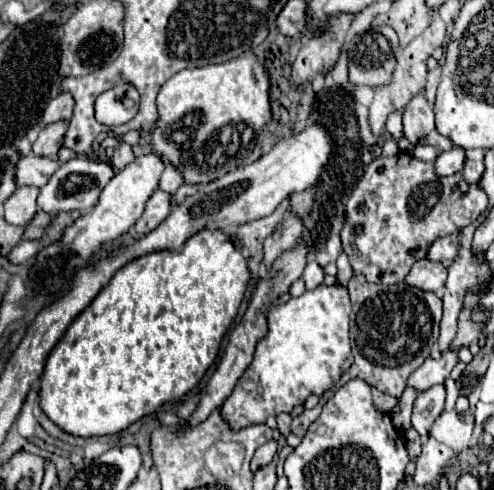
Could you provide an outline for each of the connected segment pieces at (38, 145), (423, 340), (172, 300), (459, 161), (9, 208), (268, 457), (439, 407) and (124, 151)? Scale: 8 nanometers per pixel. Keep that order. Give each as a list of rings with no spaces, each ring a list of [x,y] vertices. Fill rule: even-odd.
[[[54,122],[50,126],[44,126],[38,134],[38,140],[32,144],[32,152],[36,156],[56,156],[56,152],[62,148],[66,122]]]
[[[352,276],[348,282],[350,300],[352,300],[352,324],[350,324],[350,340],[354,364],[350,370],[342,374],[334,388],[326,390],[316,408],[304,410],[300,416],[292,420],[292,434],[304,436],[308,426],[318,418],[322,406],[332,396],[332,392],[344,386],[352,378],[360,378],[370,386],[386,392],[390,396],[400,398],[400,392],[406,388],[408,376],[430,356],[432,346],[438,340],[438,324],[442,316],[440,298],[434,292],[424,292],[420,288],[412,288],[408,284],[370,284],[364,276]]]
[[[202,228],[196,234],[192,234],[184,246],[180,250],[156,250],[150,254],[144,254],[132,262],[128,262],[124,268],[120,268],[110,282],[98,292],[98,296],[72,320],[72,324],[68,326],[64,338],[56,344],[56,348],[50,352],[48,356],[48,370],[44,366],[44,374],[42,374],[42,386],[40,386],[40,408],[44,410],[44,414],[56,422],[60,428],[64,428],[66,432],[74,434],[74,436],[104,436],[104,434],[116,434],[120,430],[124,430],[126,426],[130,426],[132,422],[136,422],[138,418],[158,410],[164,402],[176,402],[180,400],[188,390],[192,390],[200,378],[204,376],[204,372],[210,368],[210,364],[216,360],[218,350],[220,350],[220,342],[226,334],[226,330],[230,328],[240,302],[244,298],[246,286],[250,280],[250,270],[248,270],[248,260],[242,256],[240,246],[232,240],[230,234],[226,234],[224,230],[210,230],[210,228]]]
[[[452,148],[450,152],[438,154],[438,158],[434,160],[434,170],[436,170],[438,176],[450,176],[450,174],[456,174],[456,172],[462,170],[464,160],[466,160],[464,150]]]
[[[20,186],[16,188],[16,192],[4,202],[6,208],[6,222],[14,224],[14,226],[26,226],[38,206],[36,206],[36,196],[38,196],[38,188],[36,186]]]
[[[270,440],[270,442],[262,444],[262,446],[254,452],[254,458],[252,458],[252,464],[250,464],[252,472],[256,472],[258,468],[262,468],[262,466],[270,464],[274,456],[276,456],[276,442],[274,442],[274,440]]]
[[[436,384],[418,394],[418,398],[414,402],[414,412],[412,412],[412,426],[420,434],[422,442],[428,438],[430,426],[444,410],[444,398],[446,398],[444,384]]]
[[[124,142],[124,146],[116,146],[114,154],[112,154],[112,168],[114,171],[120,171],[120,168],[126,168],[132,160],[134,160],[134,152],[132,148]]]

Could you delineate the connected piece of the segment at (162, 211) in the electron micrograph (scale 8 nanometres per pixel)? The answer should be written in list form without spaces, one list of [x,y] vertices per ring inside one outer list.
[[[156,190],[144,208],[144,214],[138,218],[138,222],[134,224],[134,230],[138,232],[138,236],[146,236],[150,234],[162,220],[166,220],[166,216],[170,214],[172,206],[170,206],[170,194]]]

